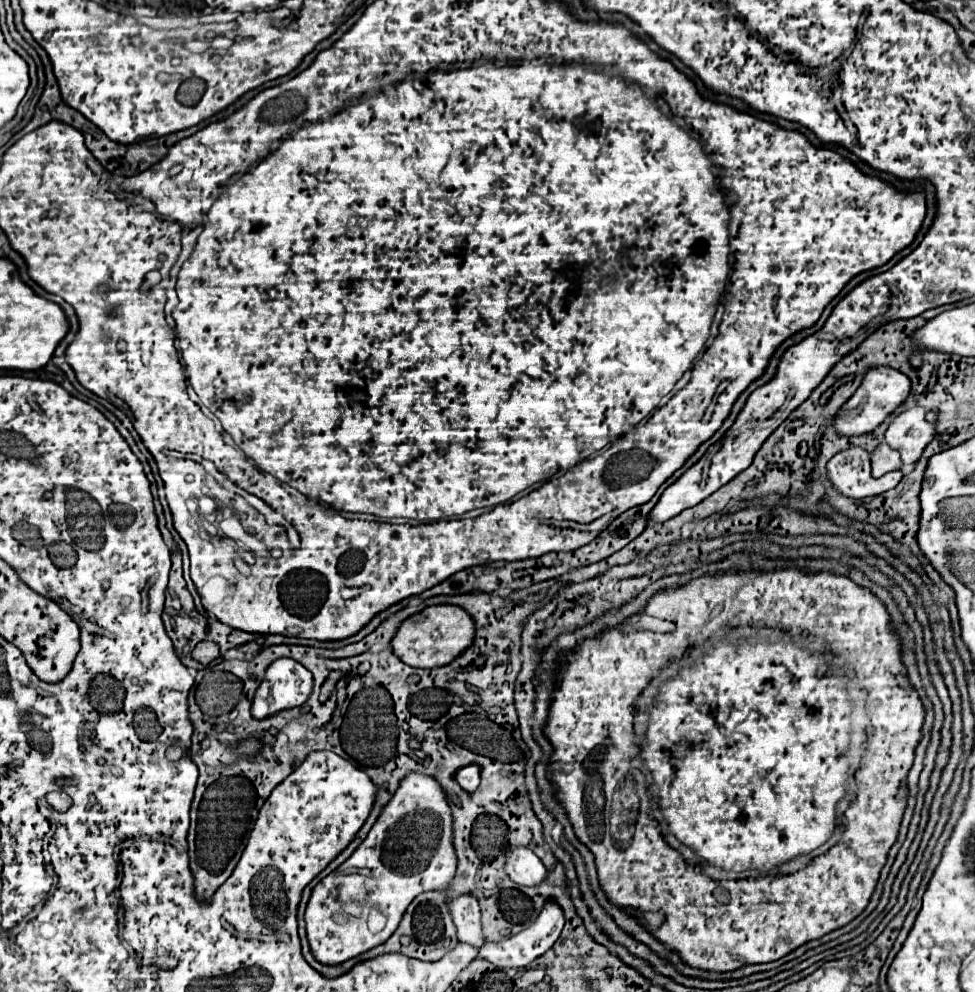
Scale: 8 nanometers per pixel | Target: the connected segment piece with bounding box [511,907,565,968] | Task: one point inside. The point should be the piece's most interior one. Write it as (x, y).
(526, 946)

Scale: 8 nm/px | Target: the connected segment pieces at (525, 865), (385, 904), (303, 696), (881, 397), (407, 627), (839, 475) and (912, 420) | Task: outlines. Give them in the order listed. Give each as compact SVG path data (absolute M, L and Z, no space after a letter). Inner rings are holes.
M523 846L511 848L511 854L507 854L505 860L505 872L515 884L523 884L523 886L541 884L547 876L543 862L529 848Z
M411 772L401 780L397 792L391 796L379 820L353 856L313 888L305 910L305 922L309 948L317 962L339 966L383 944L397 930L415 896L427 890L447 890L457 866L451 842L451 822L451 808L437 780L417 772ZM345 898L357 898L363 906L363 916L349 916L349 922L341 926L333 922L333 914L343 912L341 902ZM371 908L387 918L385 928L377 934L367 928L367 914Z
M279 658L267 668L265 678L255 692L251 716L269 718L281 710L303 706L311 690L313 674L291 658Z
M885 366L873 368L873 372L867 372L863 376L863 382L851 396L851 400L839 410L839 416L835 420L837 432L843 436L857 436L875 430L909 396L909 388L911 388L909 378L903 376L899 370L891 370Z
M429 606L417 616L421 618L409 618L405 620L391 646L393 652L409 666L413 668L437 668L437 666L447 666L455 656L461 656L463 650L467 650L473 640L475 640L475 622L473 618L459 606Z
M849 448L835 454L827 464L827 474L833 486L849 498L879 496L901 482L903 472L889 472L881 478L871 476L869 452L863 448Z
M913 406L913 408L901 412L899 416L893 418L893 422L889 426L891 426L891 432L887 430L887 442L889 442L891 448L897 448L901 452L901 458L903 458L905 466L917 464L923 450L927 448L927 444L935 438L935 426L925 422L925 410L919 408L919 406Z

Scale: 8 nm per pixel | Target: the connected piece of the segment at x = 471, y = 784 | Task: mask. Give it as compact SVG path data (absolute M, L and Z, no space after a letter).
M465 766L463 768L463 790L467 794L473 794L479 786L479 768L477 766Z

